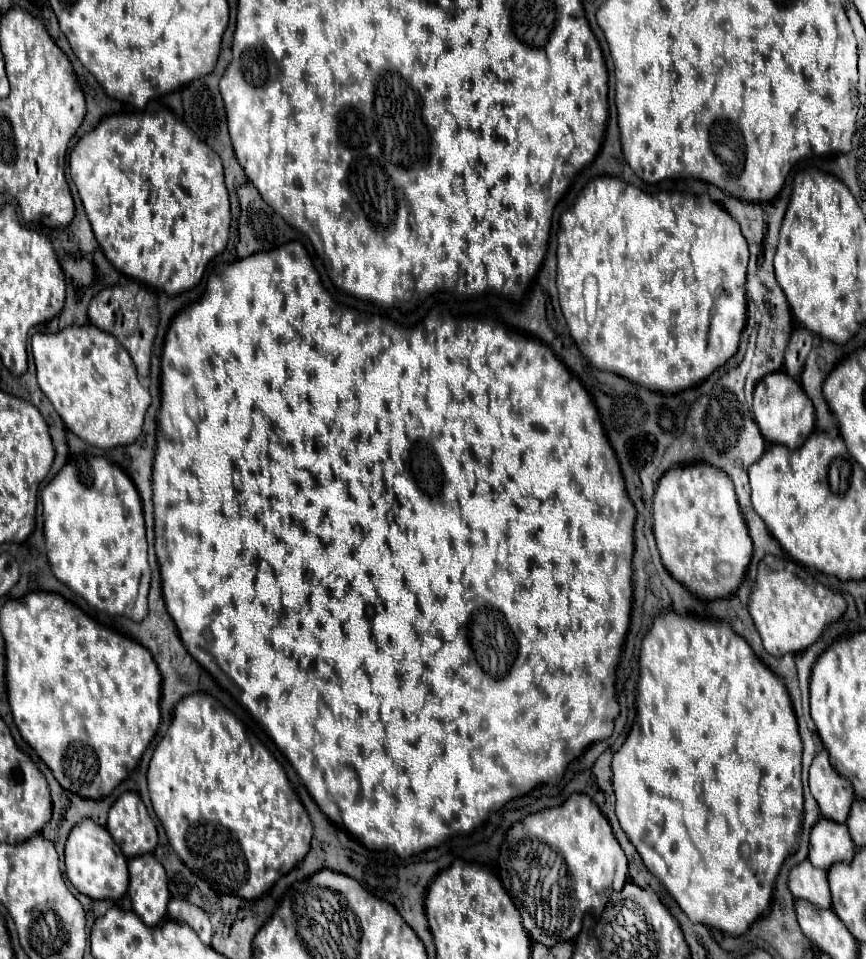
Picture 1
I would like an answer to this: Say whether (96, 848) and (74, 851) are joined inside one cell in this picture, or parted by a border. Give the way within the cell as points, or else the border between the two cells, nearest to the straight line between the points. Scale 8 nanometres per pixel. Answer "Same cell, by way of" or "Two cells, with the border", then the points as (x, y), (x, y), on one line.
Same cell, by way of (84, 849)

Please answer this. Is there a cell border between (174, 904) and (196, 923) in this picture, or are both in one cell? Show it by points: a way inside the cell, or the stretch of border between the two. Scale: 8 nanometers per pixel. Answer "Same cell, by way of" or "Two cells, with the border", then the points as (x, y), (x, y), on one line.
Same cell, by way of (184, 907)

